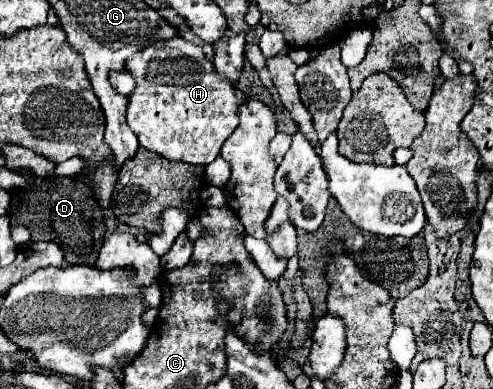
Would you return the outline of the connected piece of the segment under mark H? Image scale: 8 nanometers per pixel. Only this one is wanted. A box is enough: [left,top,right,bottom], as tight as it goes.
[126,37,242,163]

